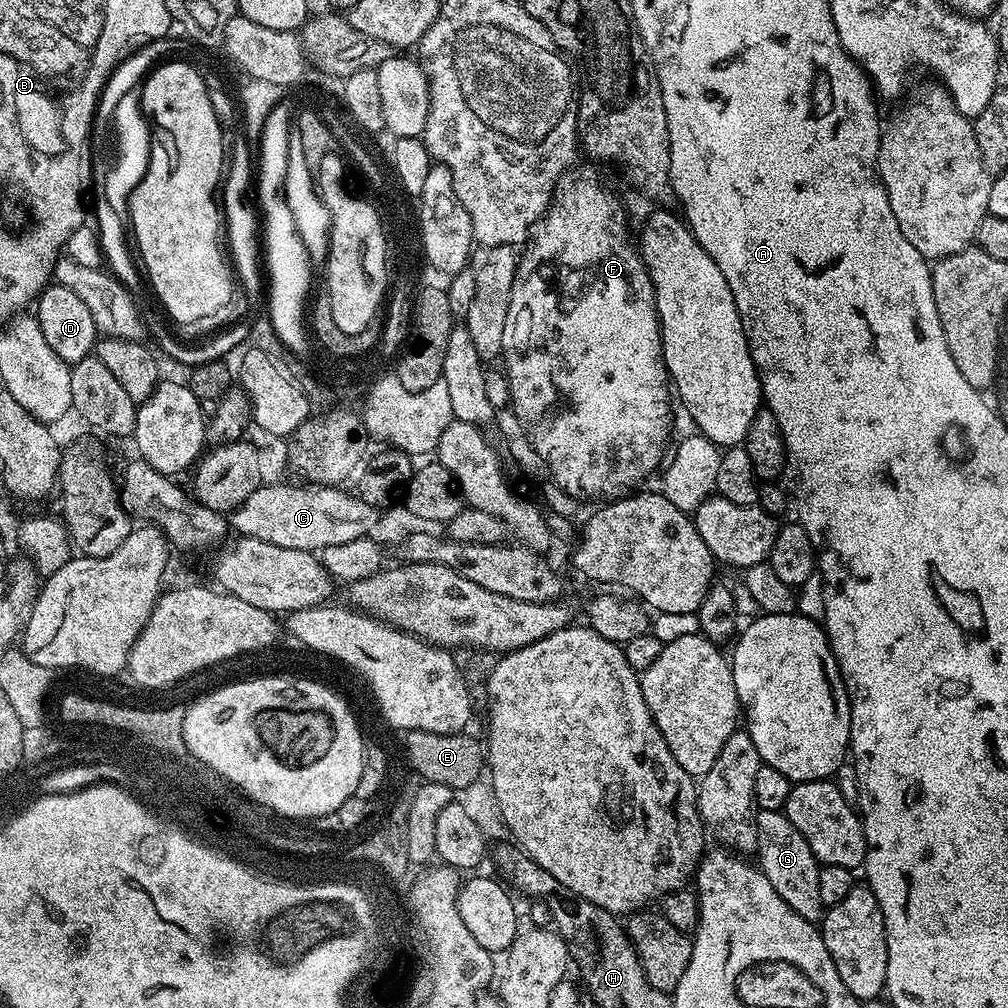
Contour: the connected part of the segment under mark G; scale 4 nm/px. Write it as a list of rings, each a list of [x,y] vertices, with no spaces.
[[[759,811],[756,815],[758,846],[756,860],[774,890],[802,918],[812,923],[823,919],[824,905],[818,893],[820,863],[809,843],[798,832],[783,811]]]

